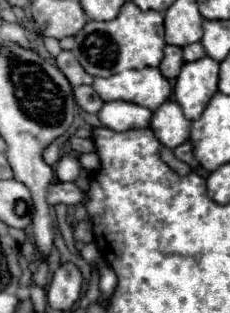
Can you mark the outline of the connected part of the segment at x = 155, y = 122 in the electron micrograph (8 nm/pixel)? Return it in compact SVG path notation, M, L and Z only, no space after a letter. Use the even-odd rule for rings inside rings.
M172 99L162 103L162 107L154 111L150 129L154 131L158 141L170 149L182 145L190 137L190 121L184 117L182 109Z

